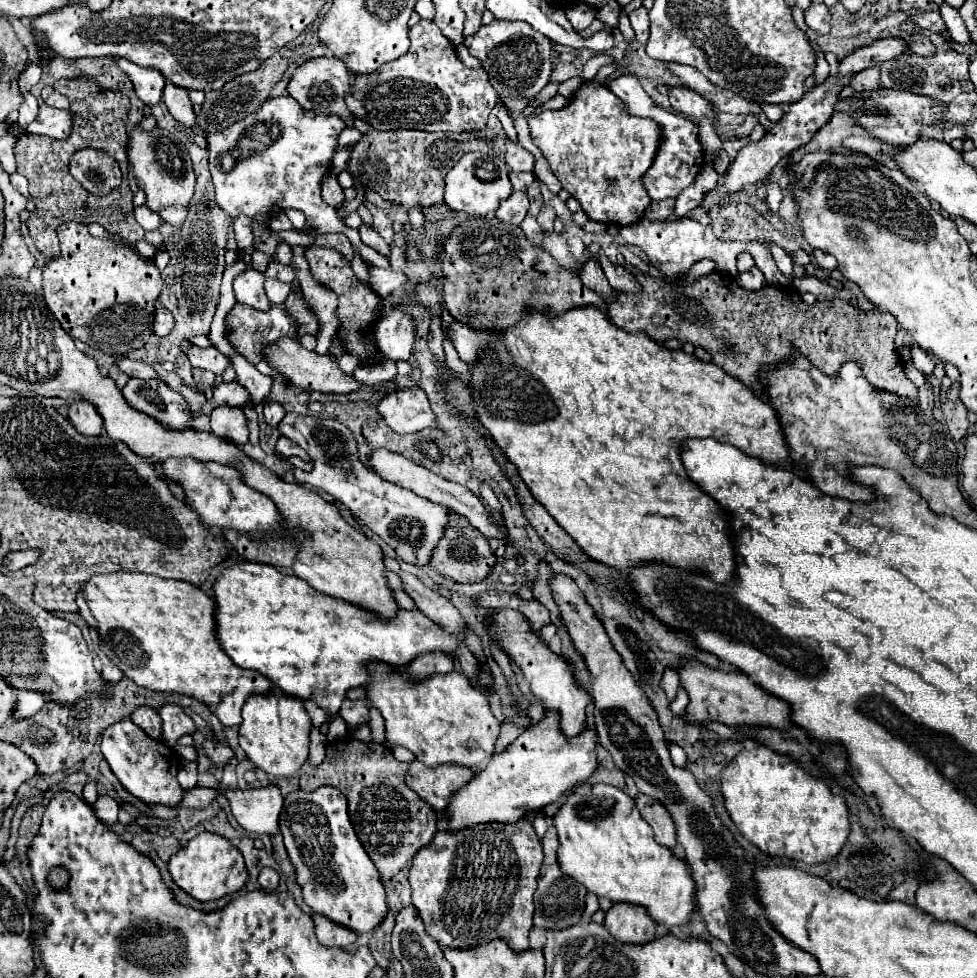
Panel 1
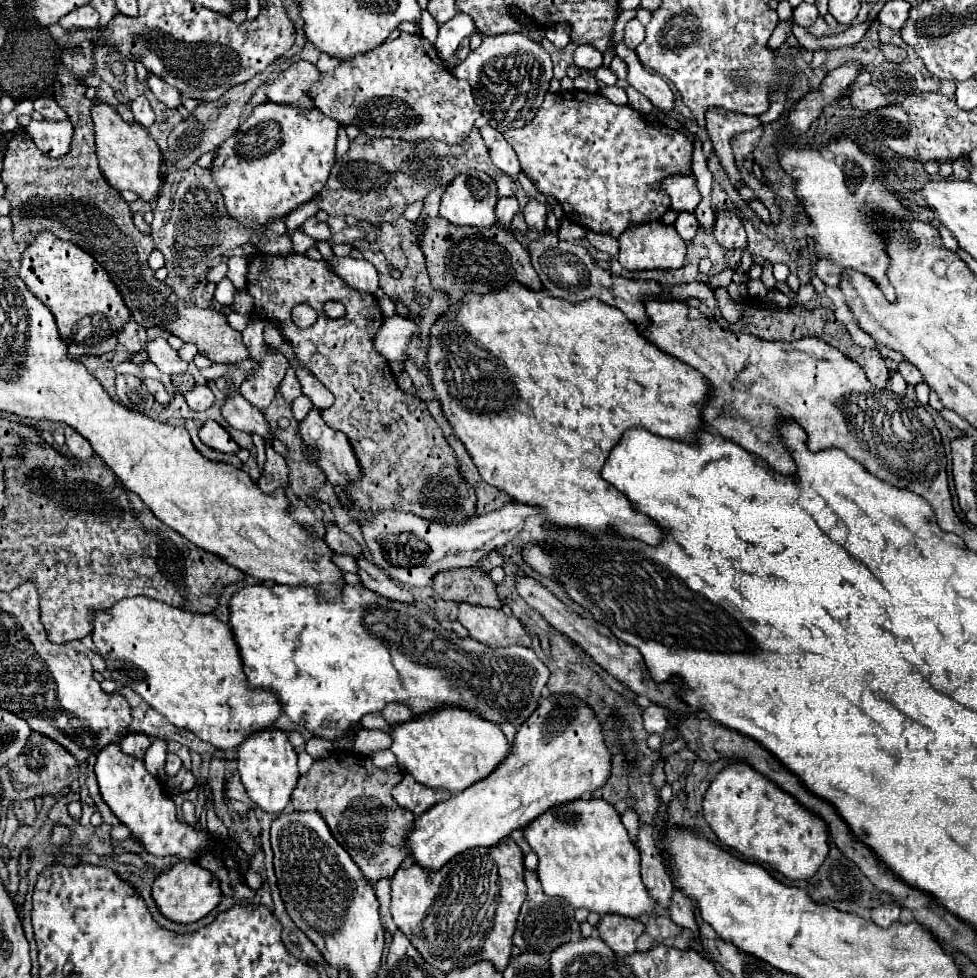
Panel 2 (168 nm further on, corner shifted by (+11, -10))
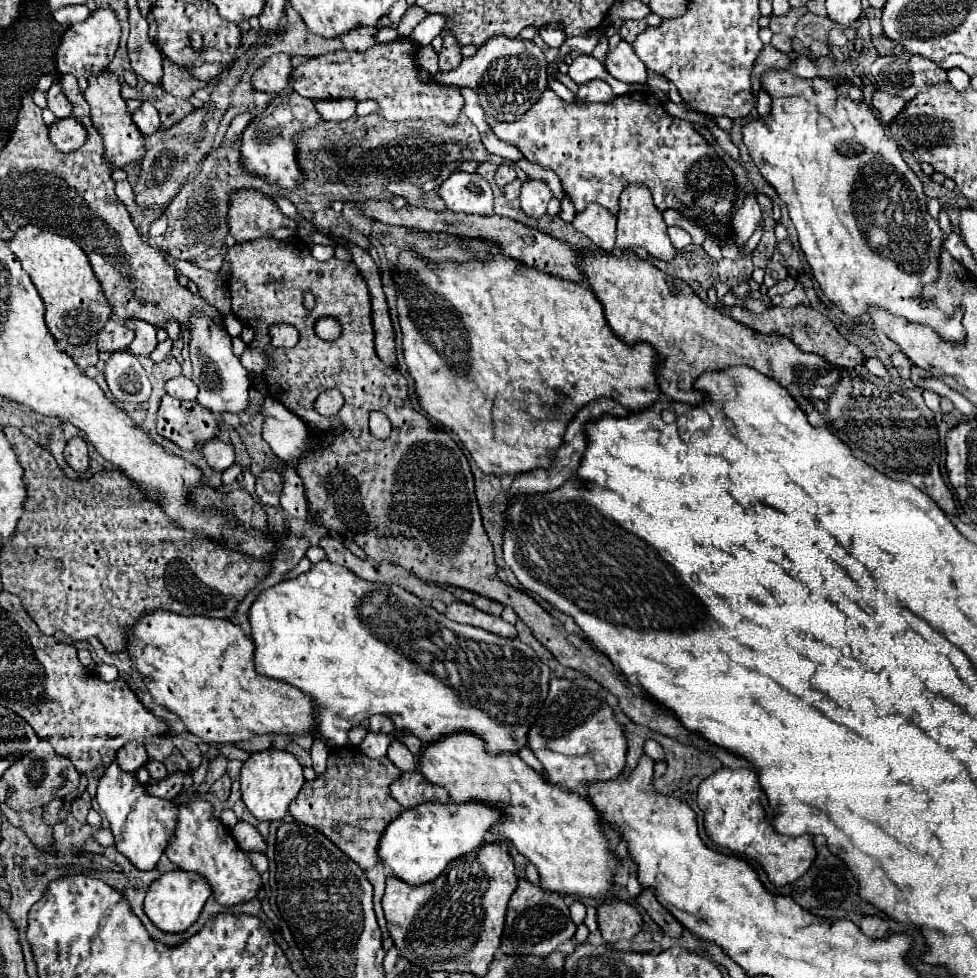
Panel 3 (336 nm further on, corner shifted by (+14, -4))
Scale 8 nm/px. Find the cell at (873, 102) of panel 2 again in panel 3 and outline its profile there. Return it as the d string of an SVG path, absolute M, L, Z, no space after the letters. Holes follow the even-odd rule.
M874 92L874 100L872 100L876 112L880 114L880 118L884 120L884 124L892 124L892 120L906 108L906 100L900 96L892 96L888 92Z

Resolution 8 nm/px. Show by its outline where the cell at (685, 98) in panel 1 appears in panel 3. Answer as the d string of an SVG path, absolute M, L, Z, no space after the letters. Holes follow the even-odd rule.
M624 40L606 54L604 68L610 76L614 76L616 80L622 80L626 84L634 84L634 82L644 84L648 80L646 66L642 64L642 60L636 58L632 46Z

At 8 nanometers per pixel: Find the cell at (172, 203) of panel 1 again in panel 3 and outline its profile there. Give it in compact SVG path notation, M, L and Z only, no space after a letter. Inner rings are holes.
M104 68L102 74L98 74L98 76L90 76L88 78L88 88L84 92L84 98L90 104L92 126L98 130L98 134L104 140L106 158L112 162L112 168L116 170L116 168L126 168L130 164L138 164L138 160L146 152L144 150L144 136L134 126L132 114L128 112L128 106L126 106L124 98L120 96L118 76L114 72L110 72L108 68Z

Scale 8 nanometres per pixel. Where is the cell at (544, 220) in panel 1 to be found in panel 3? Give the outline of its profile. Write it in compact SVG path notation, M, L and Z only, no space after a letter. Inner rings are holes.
M526 180L520 192L520 206L528 216L540 218L546 214L546 204L550 202L552 192L544 180Z

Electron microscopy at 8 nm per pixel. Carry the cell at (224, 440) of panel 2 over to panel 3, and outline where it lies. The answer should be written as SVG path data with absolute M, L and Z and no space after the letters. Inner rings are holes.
M226 440L206 442L206 446L202 446L202 456L206 458L208 466L218 472L224 472L234 464L234 448Z

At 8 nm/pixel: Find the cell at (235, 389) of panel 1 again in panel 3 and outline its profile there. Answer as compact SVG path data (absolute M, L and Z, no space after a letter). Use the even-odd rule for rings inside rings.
M176 376L164 382L164 390L172 398L180 398L180 400L194 400L198 394L198 386L194 386L194 382L186 376Z

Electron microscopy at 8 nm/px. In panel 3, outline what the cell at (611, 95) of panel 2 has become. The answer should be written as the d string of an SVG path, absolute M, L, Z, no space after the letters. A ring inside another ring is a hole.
M594 79L586 85L579 87L576 94L578 102L606 102L612 100L614 94L609 84L602 79Z

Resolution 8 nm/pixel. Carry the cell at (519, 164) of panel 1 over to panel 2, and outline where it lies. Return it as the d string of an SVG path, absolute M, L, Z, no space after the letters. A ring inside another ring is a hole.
M485 124L481 128L481 136L483 136L485 146L489 148L493 164L507 176L517 178L517 174L521 172L521 166L519 166L519 160L517 160L517 154L513 152L513 148L509 148L509 144L503 140L503 134Z

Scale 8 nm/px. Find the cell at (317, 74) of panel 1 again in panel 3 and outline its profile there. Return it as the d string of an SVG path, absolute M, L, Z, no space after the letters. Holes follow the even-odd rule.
M272 54L252 74L252 86L256 90L280 94L288 88L290 70L292 70L292 62L288 54Z

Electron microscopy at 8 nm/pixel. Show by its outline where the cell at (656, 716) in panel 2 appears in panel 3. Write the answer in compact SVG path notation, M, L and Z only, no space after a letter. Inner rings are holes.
M648 740L648 742L646 742L646 746L644 746L644 754L646 754L646 756L650 756L654 762L660 762L660 760L664 760L662 746L660 746L658 742L654 742L654 740Z

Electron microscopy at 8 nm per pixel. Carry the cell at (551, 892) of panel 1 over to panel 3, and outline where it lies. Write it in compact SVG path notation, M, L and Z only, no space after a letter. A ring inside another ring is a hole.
M520 880L516 892L512 894L512 898L508 902L500 952L516 954L516 956L534 954L534 956L544 958L544 956L552 954L558 948L558 944L572 940L574 932L576 932L576 924L570 920L568 902L562 894L544 892L540 886L530 884L528 880Z

